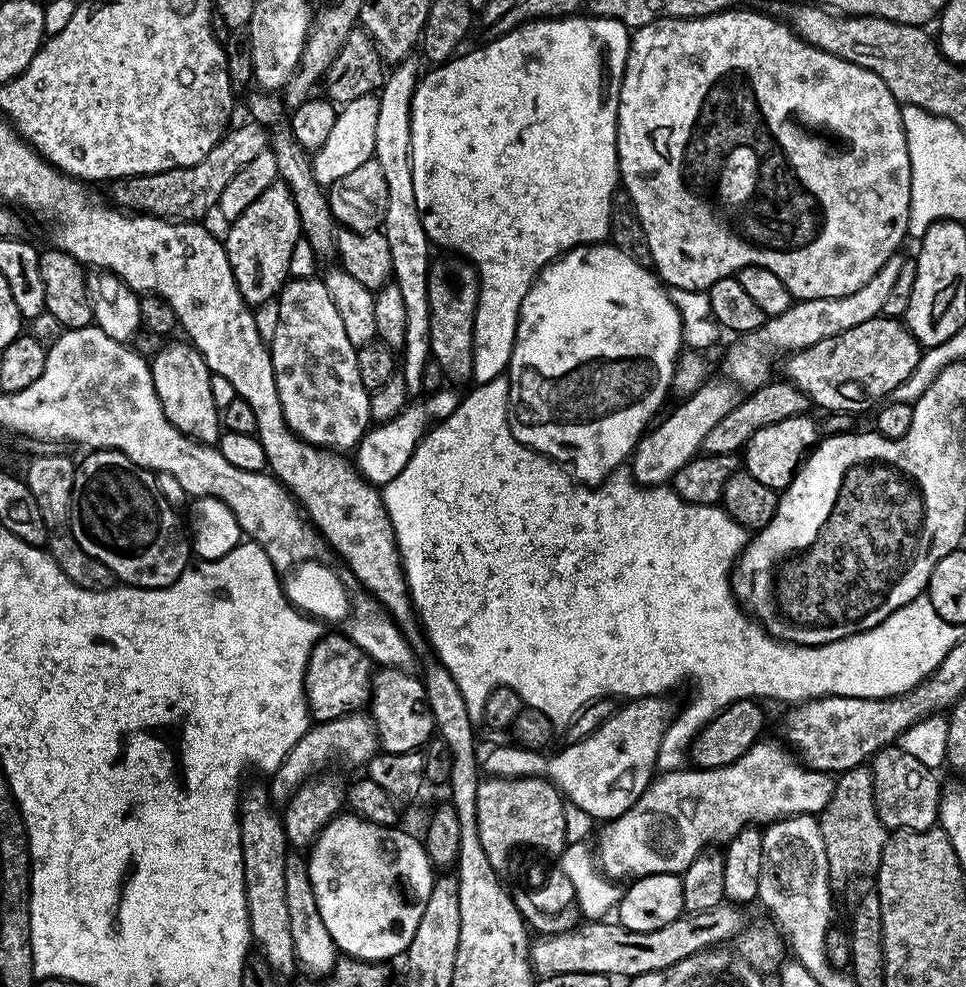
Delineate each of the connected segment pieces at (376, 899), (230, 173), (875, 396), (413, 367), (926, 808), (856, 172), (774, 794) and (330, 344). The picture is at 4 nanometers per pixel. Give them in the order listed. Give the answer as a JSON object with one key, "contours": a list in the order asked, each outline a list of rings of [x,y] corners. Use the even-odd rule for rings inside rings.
{"contours":[[[[341,814],[323,828],[307,853],[309,880],[313,884],[322,922],[326,922],[330,938],[334,938],[337,949],[345,957],[373,962],[389,962],[395,956],[403,957],[414,938],[414,930],[418,930],[418,922],[422,922],[422,910],[426,910],[432,889],[434,865],[423,843],[402,829],[375,824],[355,814]]],[[[247,122],[229,127],[220,141],[194,166],[171,168],[165,172],[155,172],[149,176],[130,176],[115,181],[116,200],[121,209],[135,210],[140,214],[175,218],[180,222],[192,222],[204,218],[208,211],[215,209],[220,202],[222,190],[226,190],[226,182],[251,162],[256,155],[262,154],[268,147],[268,131],[261,124]]],[[[881,314],[851,330],[842,330],[842,334],[822,338],[822,342],[814,342],[814,346],[801,352],[791,353],[787,357],[786,376],[806,393],[815,407],[817,404],[825,408],[825,413],[857,414],[891,397],[892,391],[914,374],[921,355],[920,343],[912,337],[908,325]]],[[[409,58],[400,61],[387,73],[384,87],[379,89],[378,99],[378,134],[376,135],[376,155],[374,159],[378,166],[382,166],[382,178],[386,178],[386,218],[382,231],[386,238],[386,246],[390,246],[390,262],[392,275],[398,290],[402,290],[402,299],[406,306],[406,342],[402,349],[402,375],[404,385],[409,393],[421,391],[420,379],[426,370],[426,364],[431,357],[430,350],[430,298],[428,297],[428,272],[432,268],[434,259],[433,249],[426,230],[422,226],[422,218],[418,214],[418,202],[414,198],[414,174],[412,173],[412,99],[416,93],[418,71],[416,72],[415,59]]],[[[889,746],[876,753],[870,761],[876,813],[885,828],[921,832],[933,827],[940,815],[942,784],[936,781],[937,773],[922,766],[914,754],[906,754],[899,746]]],[[[729,10],[718,14],[710,14],[709,16],[695,16],[689,20],[676,20],[672,16],[667,16],[664,20],[655,20],[646,26],[635,29],[631,33],[628,42],[628,57],[626,58],[620,97],[618,98],[616,157],[620,167],[620,184],[623,191],[630,194],[632,205],[635,206],[638,218],[642,222],[642,230],[646,234],[651,267],[669,289],[681,288],[682,290],[702,292],[722,278],[735,276],[746,266],[762,266],[766,270],[770,270],[770,274],[778,274],[778,278],[782,278],[782,286],[786,286],[786,290],[797,301],[817,300],[818,298],[842,298],[846,294],[854,294],[854,290],[866,286],[866,282],[870,282],[870,278],[874,278],[878,274],[878,270],[882,270],[884,263],[901,251],[899,249],[900,243],[906,240],[908,236],[912,175],[910,174],[910,154],[906,150],[906,134],[900,117],[902,105],[899,100],[894,98],[894,94],[890,94],[886,82],[882,82],[882,78],[878,78],[878,74],[866,70],[862,66],[854,66],[854,62],[846,62],[826,50],[818,50],[812,44],[807,44],[783,20],[777,20],[775,16],[767,15],[763,11],[760,11],[761,13],[740,11]]],[[[756,743],[730,766],[702,768],[692,772],[665,771],[657,775],[640,795],[638,802],[626,810],[626,814],[607,821],[601,827],[604,829],[600,832],[600,852],[598,848],[600,872],[612,882],[628,882],[633,878],[667,872],[683,874],[694,858],[713,846],[727,845],[746,827],[764,826],[781,817],[819,814],[826,802],[830,802],[830,794],[834,794],[835,779],[827,772],[816,772],[805,766],[794,758],[791,751],[783,752],[776,744],[764,743]]],[[[292,278],[278,293],[278,331],[270,341],[274,378],[278,386],[278,398],[282,402],[284,417],[288,427],[307,444],[315,444],[324,450],[355,449],[370,427],[370,389],[362,382],[358,374],[356,349],[346,338],[342,327],[342,317],[330,290],[326,290],[323,279]]]]}

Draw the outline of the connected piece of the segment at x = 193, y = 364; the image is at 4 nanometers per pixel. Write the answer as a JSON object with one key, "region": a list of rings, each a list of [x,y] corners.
{"region":[[[165,343],[159,354],[151,357],[150,367],[154,390],[160,399],[166,418],[184,436],[209,446],[219,445],[222,431],[222,416],[210,394],[213,375],[208,371],[202,354],[191,343]]]}

